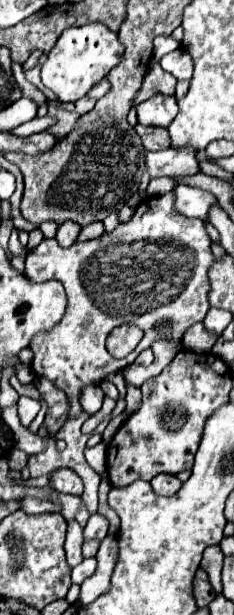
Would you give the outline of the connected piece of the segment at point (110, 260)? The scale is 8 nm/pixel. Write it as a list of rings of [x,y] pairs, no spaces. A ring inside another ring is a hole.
[[[172,193],[144,199],[128,223],[120,223],[112,233],[104,233],[98,239],[74,243],[68,249],[62,249],[56,239],[42,239],[42,243],[26,255],[24,273],[32,281],[56,279],[64,285],[68,295],[68,313],[60,321],[60,327],[56,327],[56,331],[50,331],[48,335],[38,335],[36,343],[32,343],[30,347],[34,353],[32,369],[36,371],[36,375],[40,375],[40,369],[42,369],[42,375],[48,381],[52,381],[60,391],[66,393],[68,405],[70,405],[68,419],[74,419],[84,413],[80,405],[80,395],[88,385],[100,385],[108,375],[118,373],[122,371],[122,367],[132,365],[140,351],[152,347],[154,341],[162,339],[160,331],[154,329],[154,323],[162,319],[172,321],[172,329],[166,331],[166,339],[174,341],[176,345],[182,345],[182,337],[186,329],[202,321],[210,309],[206,271],[212,265],[212,259],[214,255],[210,251],[210,237],[202,221],[180,215],[172,207]],[[122,323],[134,323],[142,331],[150,329],[150,333],[144,333],[142,345],[138,345],[128,357],[114,359],[106,351],[104,343],[108,333]]]

